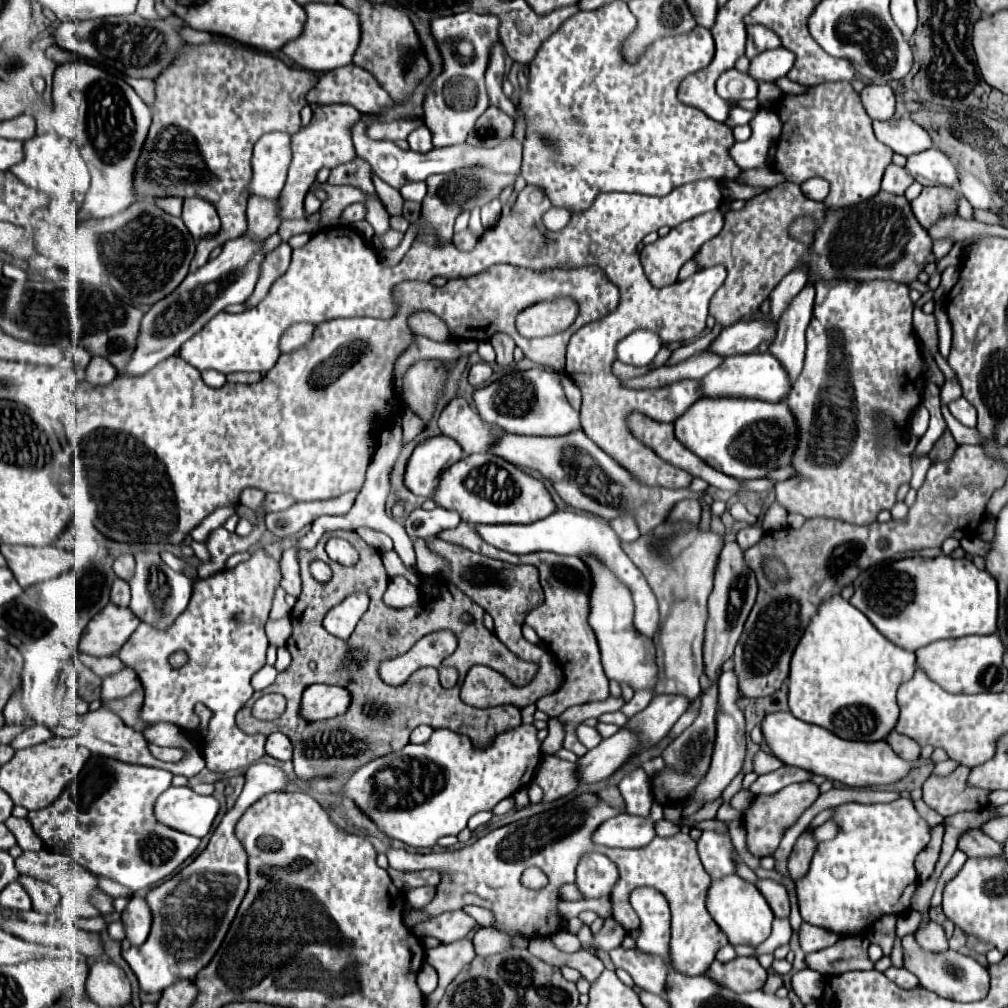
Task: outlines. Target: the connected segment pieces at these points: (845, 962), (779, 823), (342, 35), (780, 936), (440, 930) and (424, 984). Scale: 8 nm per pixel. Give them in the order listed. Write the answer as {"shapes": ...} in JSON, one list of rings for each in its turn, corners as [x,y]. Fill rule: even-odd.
{"shapes":[[[[854,935],[854,939],[840,937],[832,947],[806,955],[806,963],[826,977],[852,969],[874,969],[874,963],[868,959],[868,945],[866,935]]],[[[812,781],[792,783],[792,785],[780,789],[778,793],[772,793],[772,795],[756,795],[752,799],[750,807],[746,809],[744,817],[742,817],[742,823],[746,827],[746,847],[748,847],[748,851],[758,859],[774,855],[774,851],[778,849],[786,829],[790,829],[800,819],[800,815],[818,799],[818,795],[820,795],[818,785],[814,785]]],[[[308,3],[304,5],[304,11],[304,31],[296,41],[286,43],[286,47],[282,47],[284,55],[288,55],[294,63],[310,71],[332,71],[350,65],[352,55],[360,43],[360,21],[356,13],[348,11],[340,3]]],[[[774,919],[772,935],[754,949],[754,957],[762,955],[762,953],[774,953],[776,947],[780,947],[780,945],[784,945],[784,943],[790,941],[790,935],[792,935],[790,921],[788,919]]],[[[448,911],[444,915],[438,915],[432,921],[418,923],[418,927],[412,927],[414,935],[422,937],[436,937],[440,943],[452,943],[456,939],[466,937],[474,929],[476,921],[466,915],[464,911]]],[[[422,965],[416,983],[418,983],[418,987],[420,987],[420,991],[422,991],[424,995],[430,995],[430,993],[436,989],[438,975],[436,975],[436,971],[434,971],[430,965]]]]}

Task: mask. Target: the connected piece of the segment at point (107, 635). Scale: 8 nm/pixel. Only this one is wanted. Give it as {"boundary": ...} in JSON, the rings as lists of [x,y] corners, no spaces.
{"boundary":[[[108,603],[86,625],[86,631],[80,641],[80,651],[92,657],[116,655],[138,625],[140,621],[130,615],[130,609],[122,609]]]}

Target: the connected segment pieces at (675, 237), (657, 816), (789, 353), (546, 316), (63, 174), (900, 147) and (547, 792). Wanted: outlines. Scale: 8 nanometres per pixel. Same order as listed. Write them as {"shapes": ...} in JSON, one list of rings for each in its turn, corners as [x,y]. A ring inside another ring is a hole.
{"shapes":[[[[718,209],[708,211],[708,213],[702,213],[702,215],[698,215],[698,217],[690,219],[690,221],[680,223],[666,237],[658,237],[654,243],[644,245],[644,249],[642,249],[642,267],[644,267],[646,277],[650,279],[650,283],[654,287],[672,285],[678,279],[680,267],[694,257],[694,253],[702,247],[702,243],[716,237],[722,231],[722,225],[724,225],[724,215]]],[[[654,803],[650,817],[634,817],[628,813],[616,815],[608,821],[604,821],[592,835],[592,841],[596,845],[604,847],[622,847],[622,849],[638,849],[652,841],[654,823],[664,819],[662,805]]],[[[808,283],[784,311],[782,319],[778,321],[778,335],[770,345],[770,353],[786,367],[790,375],[790,383],[794,383],[802,371],[804,363],[804,349],[806,349],[806,327],[812,317],[814,305],[814,287]]],[[[572,299],[544,301],[522,311],[516,319],[516,327],[524,337],[546,337],[568,329],[576,315],[578,305]]],[[[56,133],[34,135],[32,139],[24,141],[24,159],[10,169],[24,185],[44,191],[46,195],[54,197],[56,189],[74,189],[74,191],[88,191],[90,187],[90,173],[80,157],[80,151],[74,143],[66,137],[58,137]],[[60,147],[60,149],[58,149]],[[60,153],[60,155],[58,155]]],[[[912,119],[874,121],[874,131],[880,143],[888,145],[894,153],[900,153],[904,157],[932,147],[930,135]]],[[[546,755],[546,757],[542,757],[542,763],[536,769],[534,783],[538,783],[544,791],[542,803],[566,797],[578,787],[576,765],[564,761],[556,755]]]]}

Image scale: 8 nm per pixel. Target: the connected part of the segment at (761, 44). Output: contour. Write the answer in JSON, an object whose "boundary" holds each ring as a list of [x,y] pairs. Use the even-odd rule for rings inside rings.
{"boundary":[[[748,25],[748,43],[746,43],[746,57],[756,57],[762,51],[780,47],[778,35],[762,25]]]}

